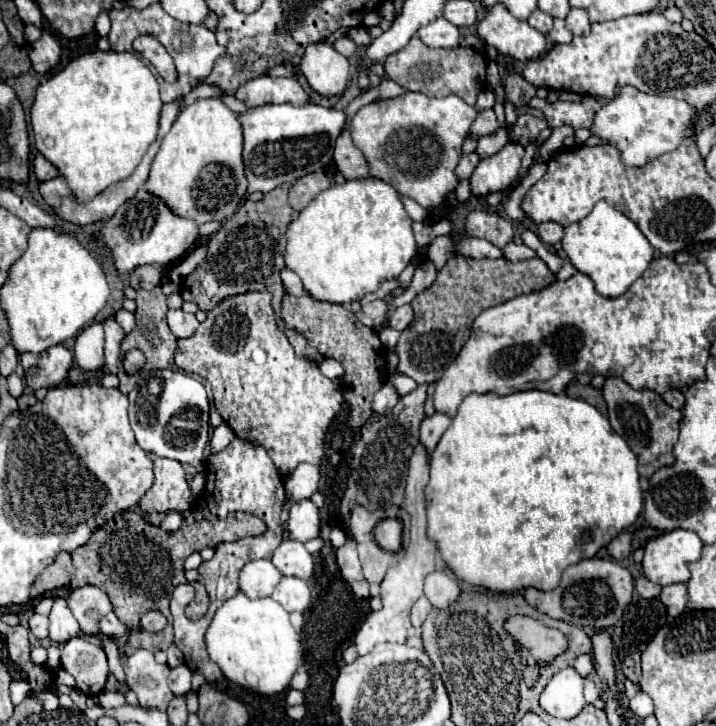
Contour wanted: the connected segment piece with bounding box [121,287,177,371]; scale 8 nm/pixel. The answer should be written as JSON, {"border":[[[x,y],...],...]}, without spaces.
{"border":[[[155,287],[151,291],[145,291],[145,289],[139,289],[137,291],[137,297],[135,297],[135,303],[137,303],[137,311],[135,311],[135,317],[137,317],[137,325],[135,329],[123,339],[121,343],[121,352],[125,354],[125,351],[137,347],[145,353],[147,357],[147,363],[143,367],[143,371],[151,371],[151,369],[173,369],[175,363],[173,363],[173,353],[177,349],[177,337],[169,331],[169,325],[165,321],[165,313],[167,313],[167,297],[163,295],[161,287]]]}

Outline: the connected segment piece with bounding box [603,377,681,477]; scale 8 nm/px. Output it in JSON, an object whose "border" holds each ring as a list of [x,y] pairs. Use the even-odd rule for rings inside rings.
{"border":[[[621,377],[605,379],[603,397],[605,397],[605,403],[607,403],[607,411],[609,411],[607,417],[609,417],[611,427],[631,445],[631,449],[639,457],[639,473],[643,477],[651,477],[659,467],[671,465],[669,449],[671,449],[671,439],[673,439],[673,447],[675,447],[675,439],[679,437],[681,411],[669,407],[651,389],[635,391]],[[671,427],[673,427],[673,431],[671,431]]]}

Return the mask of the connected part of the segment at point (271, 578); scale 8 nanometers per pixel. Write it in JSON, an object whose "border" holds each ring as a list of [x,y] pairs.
{"border":[[[255,559],[249,561],[239,573],[239,589],[247,593],[247,597],[269,597],[277,583],[281,581],[279,569],[271,563],[271,559]]]}

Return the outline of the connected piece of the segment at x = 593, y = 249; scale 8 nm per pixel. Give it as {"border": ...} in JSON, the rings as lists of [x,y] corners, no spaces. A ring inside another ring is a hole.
{"border":[[[599,201],[585,219],[565,227],[561,245],[575,269],[587,273],[603,297],[623,295],[629,285],[647,269],[655,251],[639,227],[607,201]]]}

